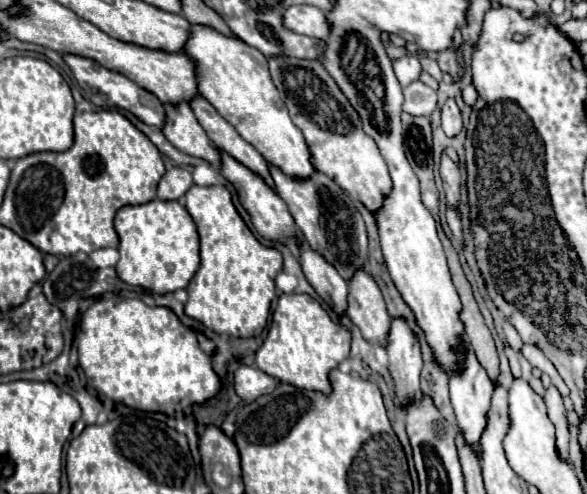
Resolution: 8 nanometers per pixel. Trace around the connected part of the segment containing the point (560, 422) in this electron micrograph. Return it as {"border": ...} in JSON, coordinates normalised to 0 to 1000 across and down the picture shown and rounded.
{"border":[[[937,779],[930,787],[927,800],[927,816],[934,824],[934,844],[947,864],[947,901],[951,901],[951,917],[957,925],[968,925],[968,852],[964,852],[964,828],[961,828],[961,812],[954,791]]]}

